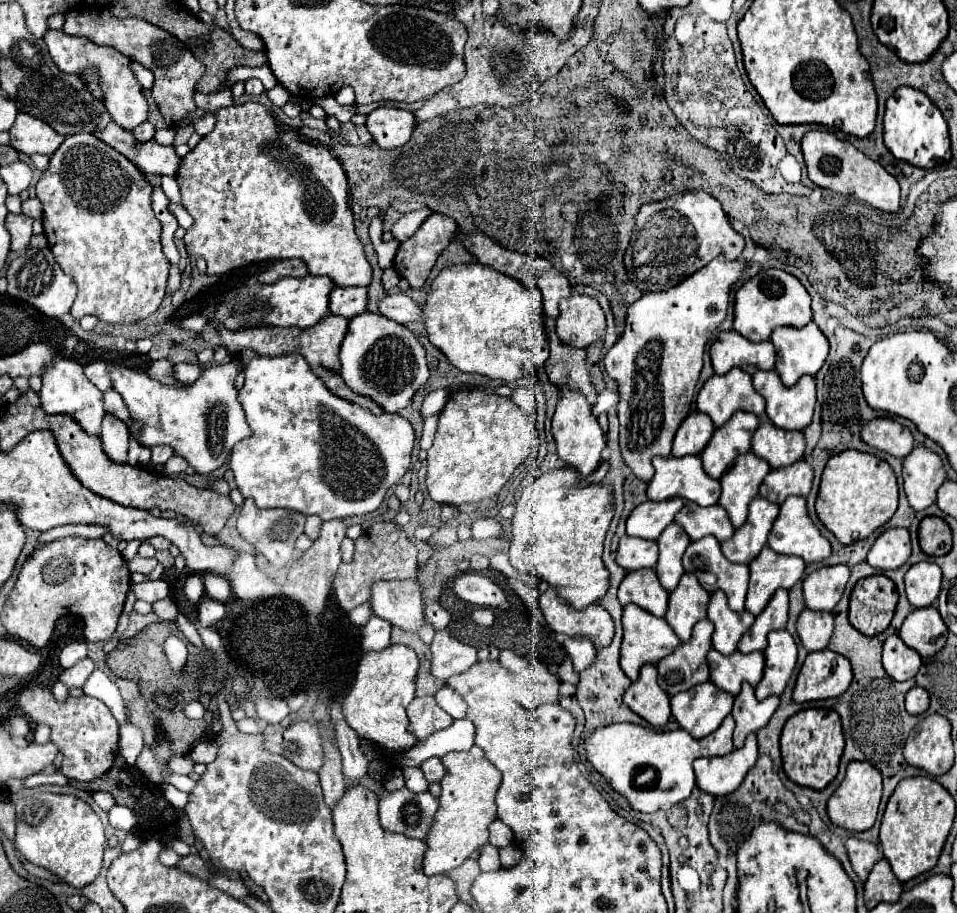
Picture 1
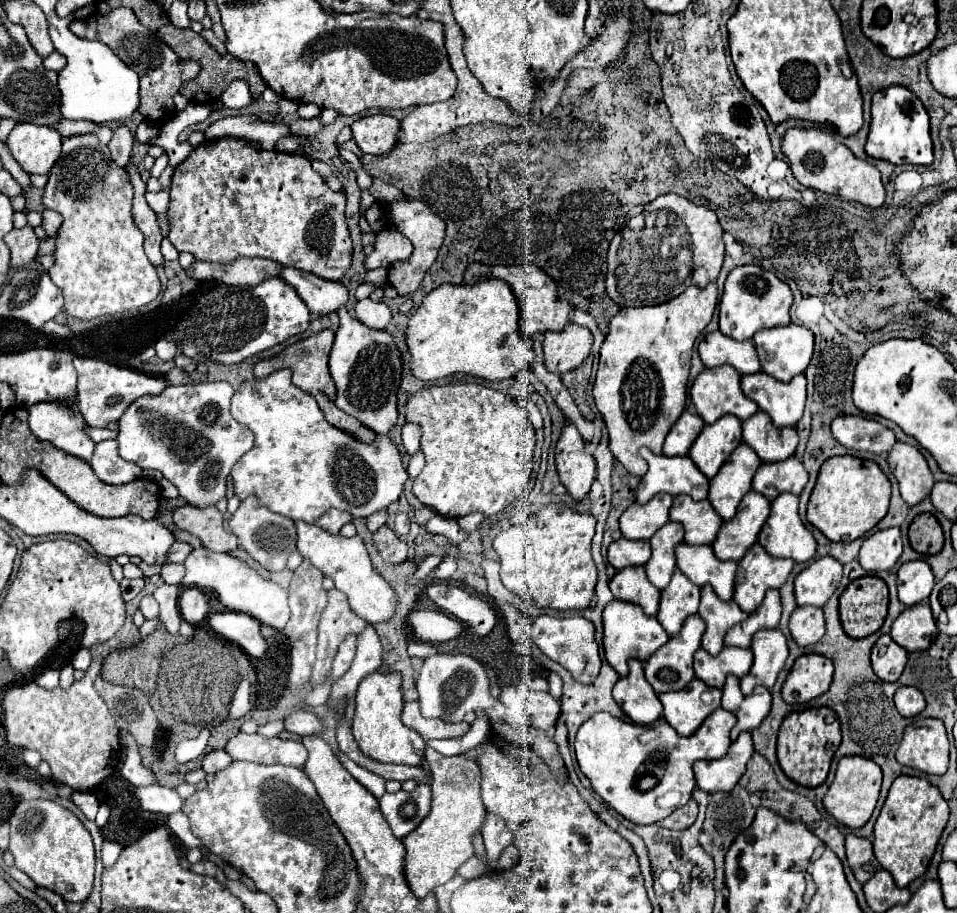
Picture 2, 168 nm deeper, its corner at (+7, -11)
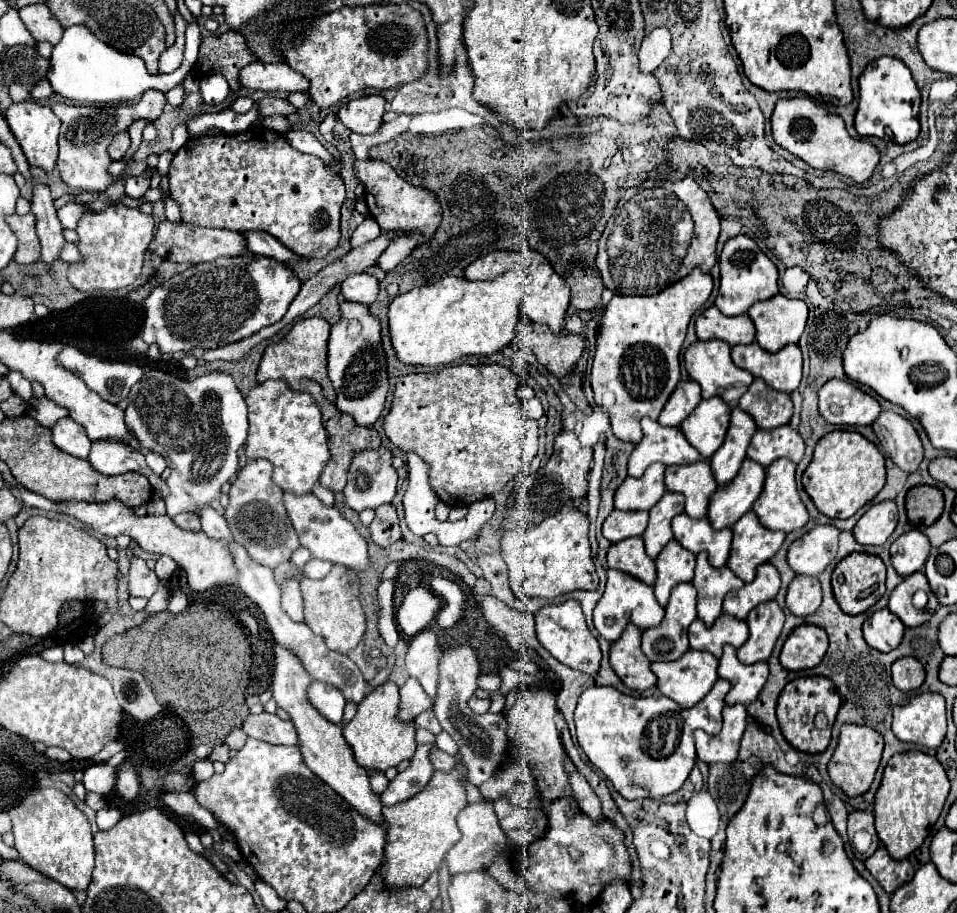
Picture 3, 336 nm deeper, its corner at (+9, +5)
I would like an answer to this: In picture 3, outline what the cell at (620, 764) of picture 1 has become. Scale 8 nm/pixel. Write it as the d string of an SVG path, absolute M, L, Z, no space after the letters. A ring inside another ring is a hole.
M719 678L711 692L693 708L679 708L667 696L633 696L611 686L587 688L575 708L579 746L623 798L661 798L673 794L683 786L695 764L693 732L697 728L707 734L721 730L723 698L729 688L731 684Z

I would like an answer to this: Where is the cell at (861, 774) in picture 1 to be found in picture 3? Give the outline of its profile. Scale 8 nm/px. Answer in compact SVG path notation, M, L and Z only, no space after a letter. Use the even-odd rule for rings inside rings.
M843 724L839 732L839 744L829 760L829 776L835 786L839 786L847 796L861 796L869 790L875 770L881 762L883 752L883 736L875 732L873 728L861 726L861 724Z

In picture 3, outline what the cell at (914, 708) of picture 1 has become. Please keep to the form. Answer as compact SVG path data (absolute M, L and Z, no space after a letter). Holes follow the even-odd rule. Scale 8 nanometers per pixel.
M905 656L905 658L895 660L891 670L893 670L893 684L903 692L917 690L925 680L923 664L919 660L915 660L913 656Z

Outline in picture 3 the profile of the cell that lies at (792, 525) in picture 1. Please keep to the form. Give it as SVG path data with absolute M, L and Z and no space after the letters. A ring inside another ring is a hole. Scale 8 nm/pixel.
M775 460L775 464L771 464L771 468L767 468L763 492L755 500L753 512L759 516L761 524L769 530L791 532L791 530L799 530L807 524L809 514L807 514L805 504L799 498L797 484L795 484L795 464L791 460Z

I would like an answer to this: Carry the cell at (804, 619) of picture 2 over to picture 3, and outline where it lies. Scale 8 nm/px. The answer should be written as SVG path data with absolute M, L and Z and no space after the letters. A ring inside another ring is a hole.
M795 576L787 590L787 608L795 616L809 616L821 606L821 584L815 576Z

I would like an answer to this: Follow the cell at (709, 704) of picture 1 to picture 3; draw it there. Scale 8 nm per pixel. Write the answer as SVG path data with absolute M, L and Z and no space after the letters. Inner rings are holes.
M689 650L683 658L673 660L673 662L651 662L651 670L657 676L659 692L663 696L675 700L681 708L695 706L719 678L717 676L717 658L707 652L699 652L699 650Z

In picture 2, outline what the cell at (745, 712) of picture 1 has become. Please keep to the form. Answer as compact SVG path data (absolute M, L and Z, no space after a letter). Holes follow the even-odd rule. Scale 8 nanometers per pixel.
M729 676L723 688L723 702L721 708L733 712L737 716L737 724L731 730L731 742L737 740L739 732L751 732L759 728L765 716L771 710L771 694L767 688L757 688L751 696L743 696L739 688L739 678Z

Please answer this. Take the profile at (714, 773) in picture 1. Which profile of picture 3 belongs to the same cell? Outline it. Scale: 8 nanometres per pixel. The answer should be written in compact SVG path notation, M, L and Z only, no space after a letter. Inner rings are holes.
M725 704L723 708L723 728L719 734L709 736L703 730L695 730L697 758L715 764L715 762L733 762L739 752L741 736L747 728L747 712L743 704Z

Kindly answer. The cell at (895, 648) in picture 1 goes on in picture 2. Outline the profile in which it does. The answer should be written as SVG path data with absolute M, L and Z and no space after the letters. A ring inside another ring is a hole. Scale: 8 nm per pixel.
M881 636L871 650L873 672L885 682L897 682L907 664L907 652L891 640L891 636Z

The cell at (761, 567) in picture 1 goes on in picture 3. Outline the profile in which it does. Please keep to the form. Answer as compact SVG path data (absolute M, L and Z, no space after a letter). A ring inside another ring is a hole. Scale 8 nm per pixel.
M755 512L743 514L733 524L733 548L727 566L743 580L751 582L759 564L769 562L785 540L785 532L771 532L759 524Z

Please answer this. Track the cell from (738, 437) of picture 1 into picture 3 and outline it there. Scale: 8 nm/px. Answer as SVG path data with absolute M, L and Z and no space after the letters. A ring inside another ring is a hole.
M701 400L695 412L683 420L681 430L703 458L711 458L723 444L731 408L723 400Z

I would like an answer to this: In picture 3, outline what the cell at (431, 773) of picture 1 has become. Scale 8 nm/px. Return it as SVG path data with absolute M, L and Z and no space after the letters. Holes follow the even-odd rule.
M385 682L377 688L373 688L365 696L365 700L359 704L353 720L343 726L343 736L345 736L347 744L351 746L359 766L363 766L367 770L385 772L387 768L397 766L401 760L413 758L415 748L417 748L415 726L399 722L397 708L399 708L399 688L393 682Z

